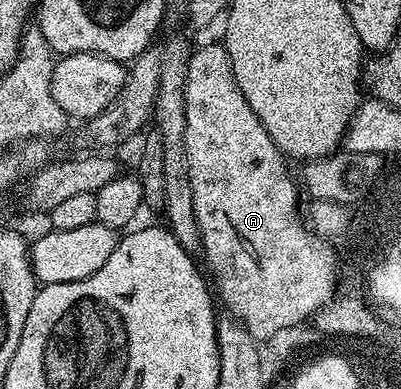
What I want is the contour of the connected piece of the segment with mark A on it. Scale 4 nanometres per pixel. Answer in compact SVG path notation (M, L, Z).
M225 43L206 44L191 51L184 102L192 206L196 210L196 222L202 239L200 252L206 255L212 280L214 275L217 295L220 300L222 295L230 311L227 313L233 319L241 320L250 335L259 342L266 339L267 333L278 336L288 326L305 325L334 295L334 252L322 236L310 233L311 229L297 220L299 185L296 180L294 185L286 169L287 161L272 142L268 130L264 130L256 114L252 114L252 106L244 102L244 94L240 94L240 86L236 86L234 81Z

